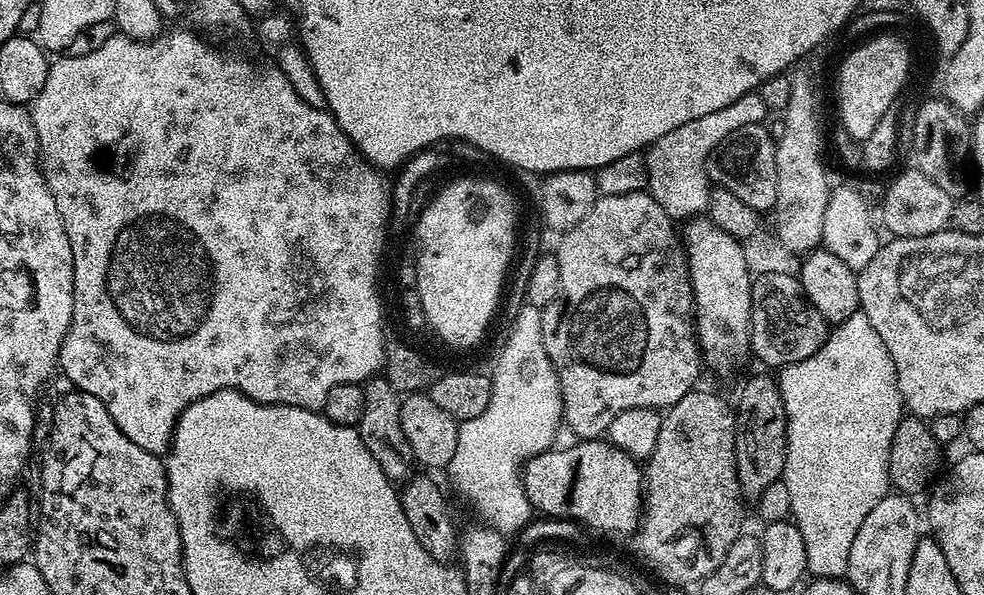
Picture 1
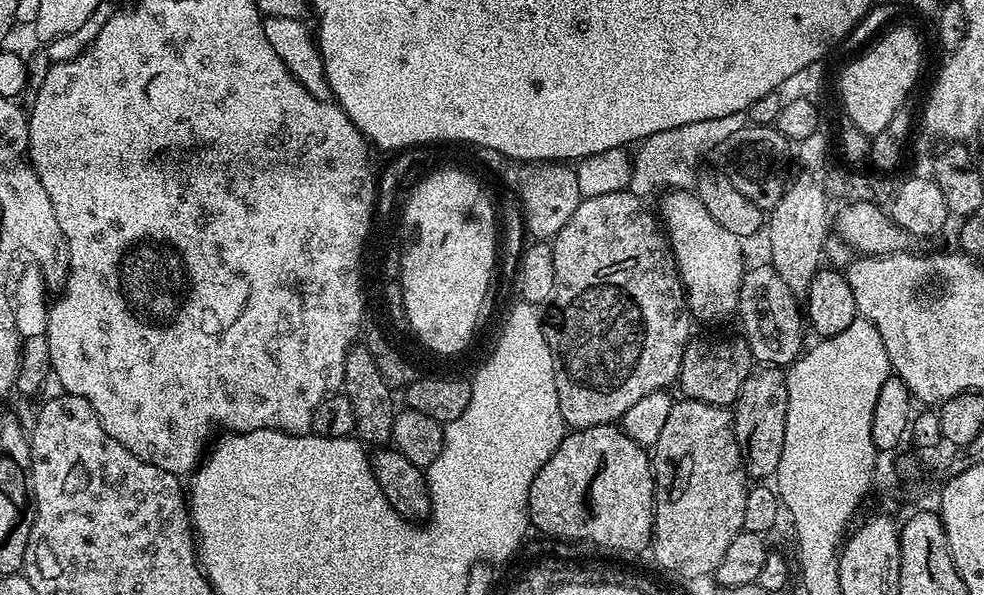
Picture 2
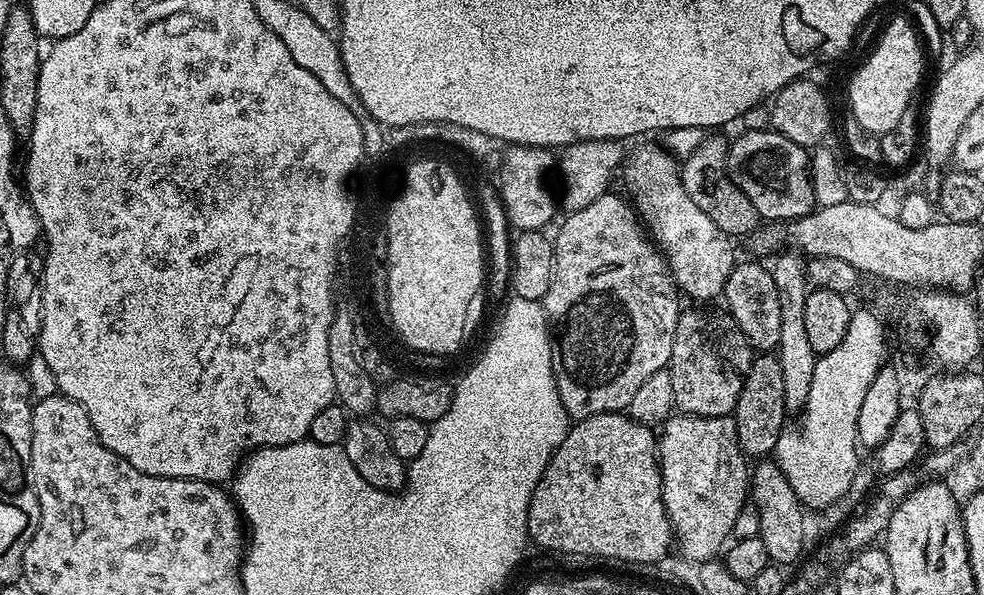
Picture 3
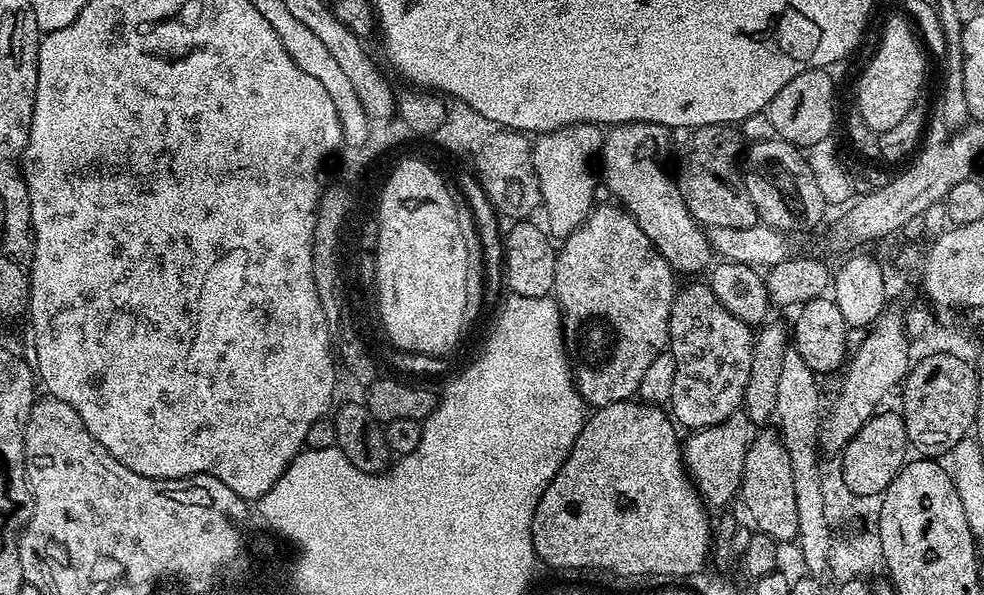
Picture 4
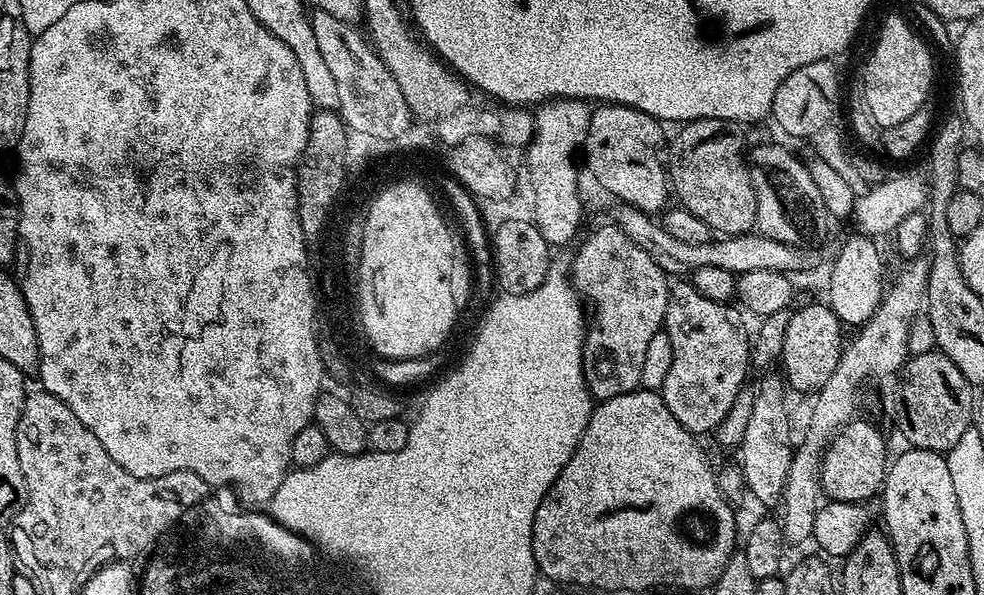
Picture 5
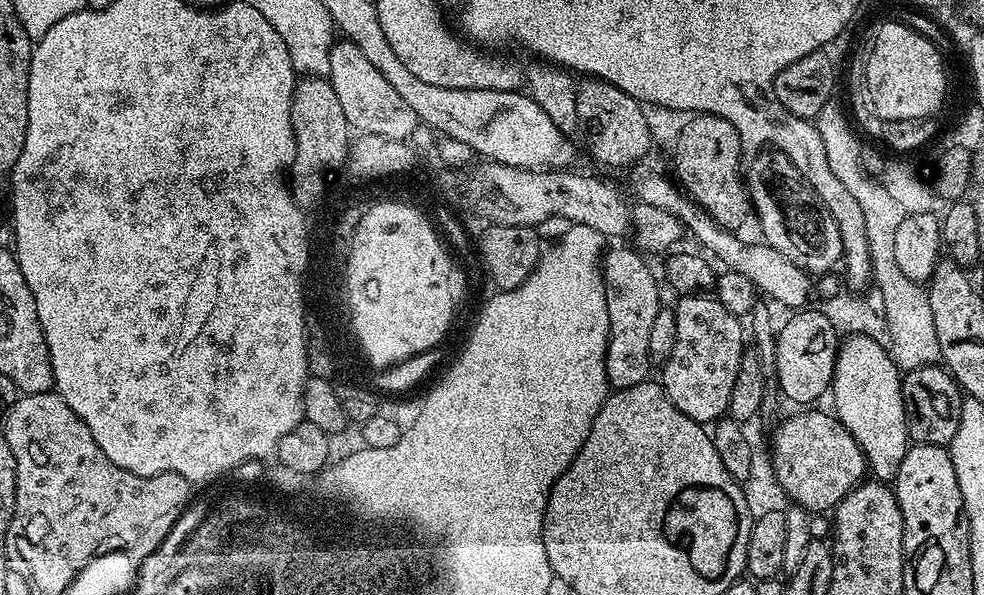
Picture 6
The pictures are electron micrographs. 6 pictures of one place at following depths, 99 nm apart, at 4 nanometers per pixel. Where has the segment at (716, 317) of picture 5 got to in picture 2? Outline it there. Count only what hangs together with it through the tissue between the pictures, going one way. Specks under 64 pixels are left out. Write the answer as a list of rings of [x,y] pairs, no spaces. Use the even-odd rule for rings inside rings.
[[[742,336],[722,338],[720,340],[689,341],[684,348],[682,366],[678,377],[678,386],[687,399],[706,402],[708,405],[729,407],[741,392],[742,383],[754,367],[752,352],[748,341]]]

